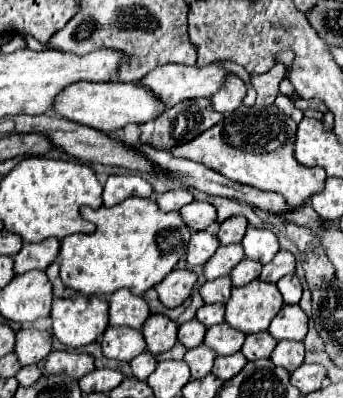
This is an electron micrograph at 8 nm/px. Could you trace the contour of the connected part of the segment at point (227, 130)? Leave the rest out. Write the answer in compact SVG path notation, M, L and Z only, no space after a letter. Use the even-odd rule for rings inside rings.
M239 106L219 124L185 144L171 148L171 152L173 156L201 162L235 182L247 182L249 186L261 190L275 190L277 194L283 194L287 202L291 202L291 206L297 208L303 206L305 200L315 194L315 190L323 190L325 170L305 168L295 162L295 130L297 124L277 106Z

